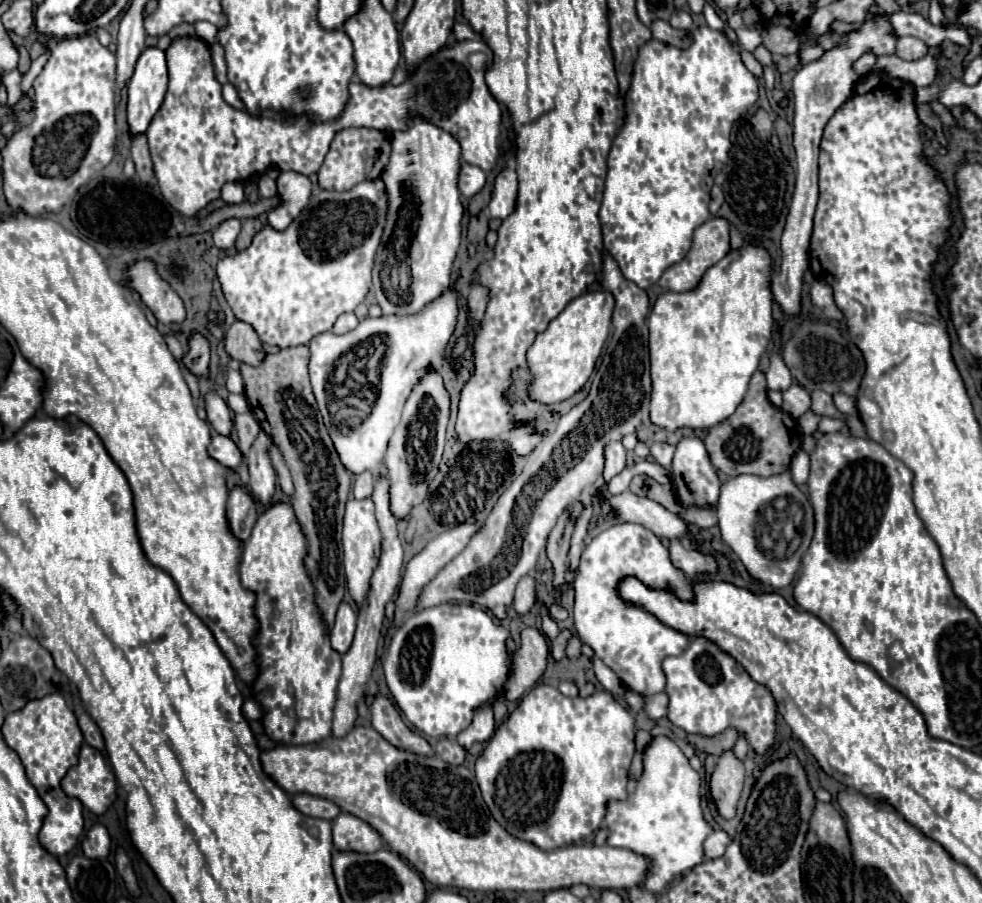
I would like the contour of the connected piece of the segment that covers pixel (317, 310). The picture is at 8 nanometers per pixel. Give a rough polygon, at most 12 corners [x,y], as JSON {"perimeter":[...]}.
{"perimeter":[[381,178],[219,260],[235,318],[307,344],[371,288]]}

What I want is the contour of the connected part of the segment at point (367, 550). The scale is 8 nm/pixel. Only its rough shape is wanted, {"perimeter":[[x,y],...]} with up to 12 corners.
{"perimeter":[[347,502],[343,554],[347,590],[365,602],[379,566],[375,506]]}

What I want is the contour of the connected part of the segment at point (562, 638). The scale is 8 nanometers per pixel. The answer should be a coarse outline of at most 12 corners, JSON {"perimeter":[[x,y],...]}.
{"perimeter":[[559,632],[551,642],[551,654],[555,660],[565,656],[571,632]]}

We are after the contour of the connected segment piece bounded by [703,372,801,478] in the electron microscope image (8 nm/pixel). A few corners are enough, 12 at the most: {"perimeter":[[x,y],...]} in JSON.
{"perimeter":[[755,372],[737,410],[705,434],[711,464],[775,476],[801,446],[797,424]]}

